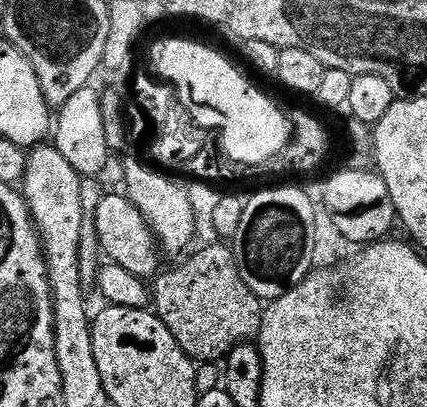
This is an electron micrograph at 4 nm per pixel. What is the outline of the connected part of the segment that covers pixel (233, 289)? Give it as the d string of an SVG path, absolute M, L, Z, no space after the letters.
M229 245L206 246L198 250L183 266L175 268L171 274L159 273L152 282L152 310L161 322L176 336L176 344L195 363L202 364L206 358L206 342L227 342L227 347L237 346L245 334L256 336L262 327L264 313L263 299L257 298L244 284L244 276L240 276L240 268L236 264L236 256Z

